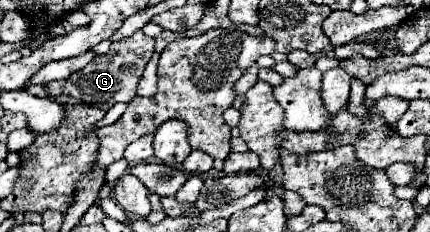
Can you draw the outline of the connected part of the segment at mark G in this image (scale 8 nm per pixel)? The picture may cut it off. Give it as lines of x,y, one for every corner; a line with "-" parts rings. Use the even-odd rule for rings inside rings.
136,31
132,37
112,43
112,47
106,55
94,57
94,61
90,61
78,73
72,73
68,79
52,81
48,85
48,93
50,95
70,95
84,103
110,103
110,105
114,105
118,101
128,103
136,95
138,79
140,79
146,63
150,61
152,53
154,53
154,39
146,37
142,31

